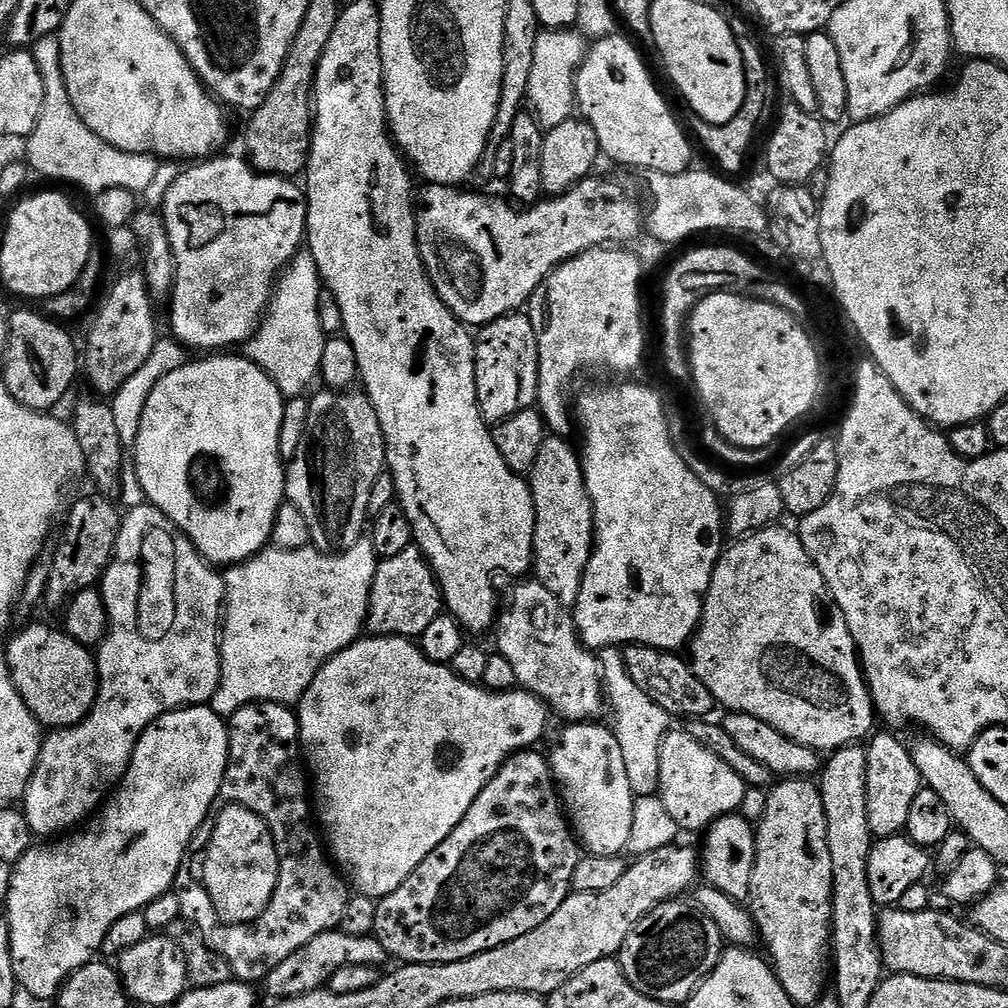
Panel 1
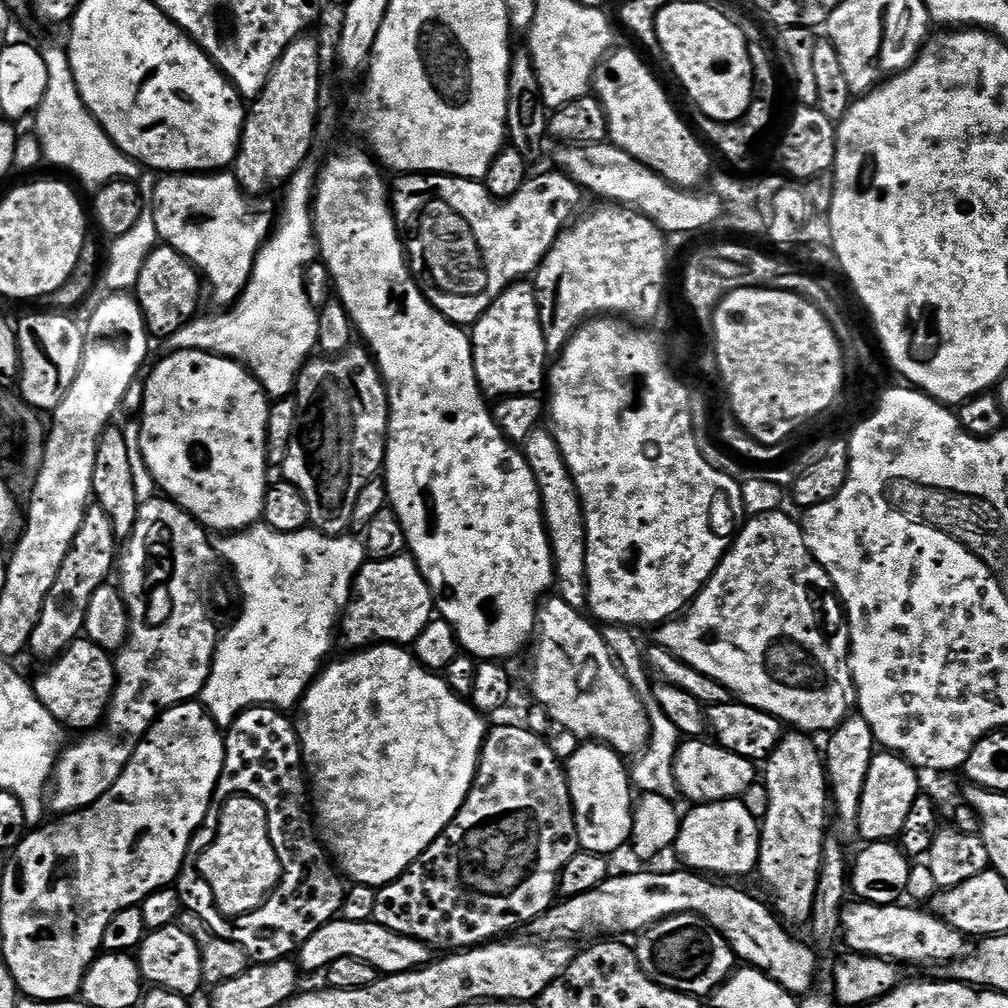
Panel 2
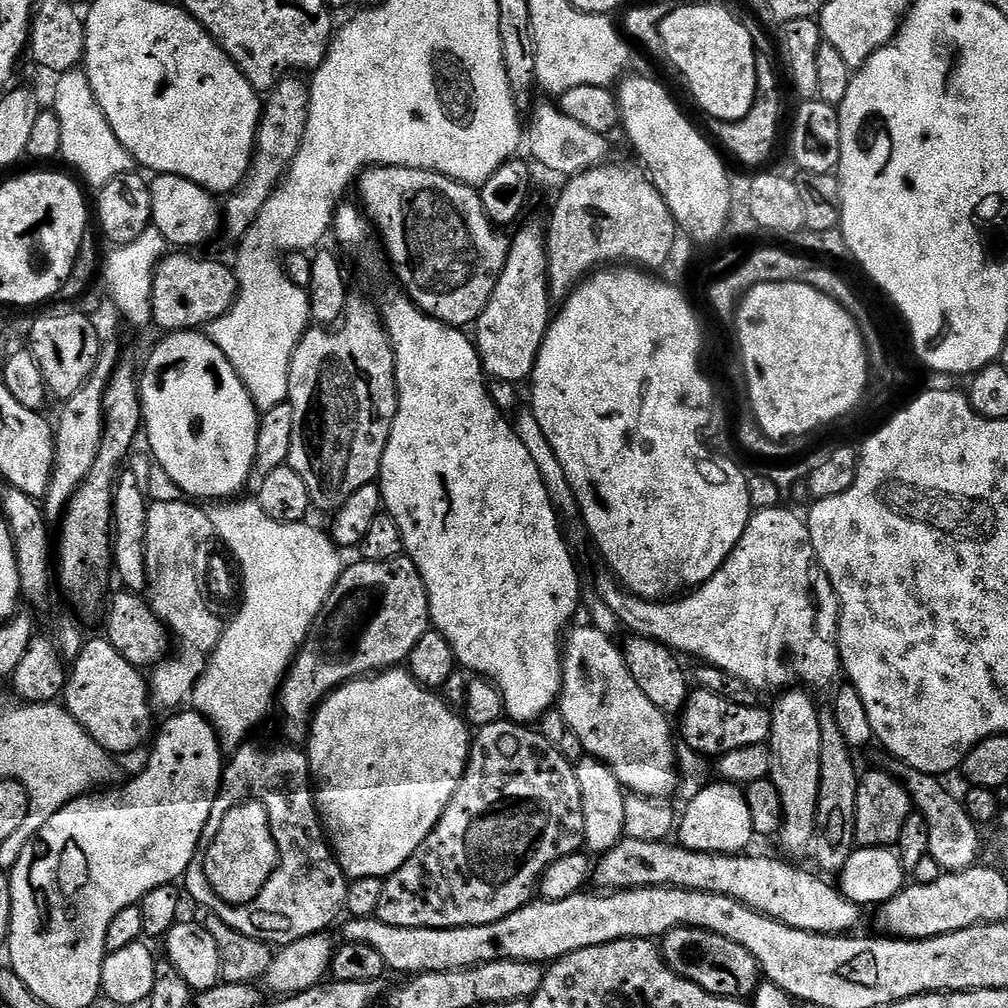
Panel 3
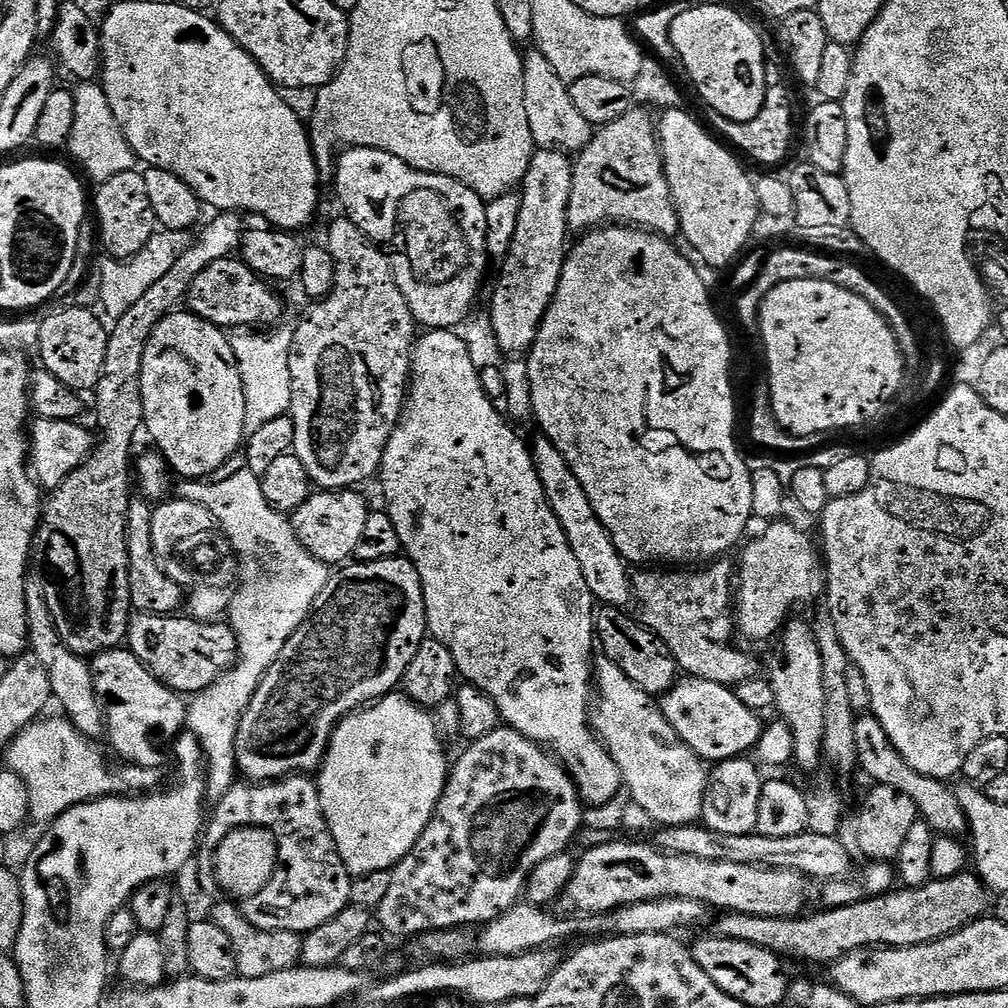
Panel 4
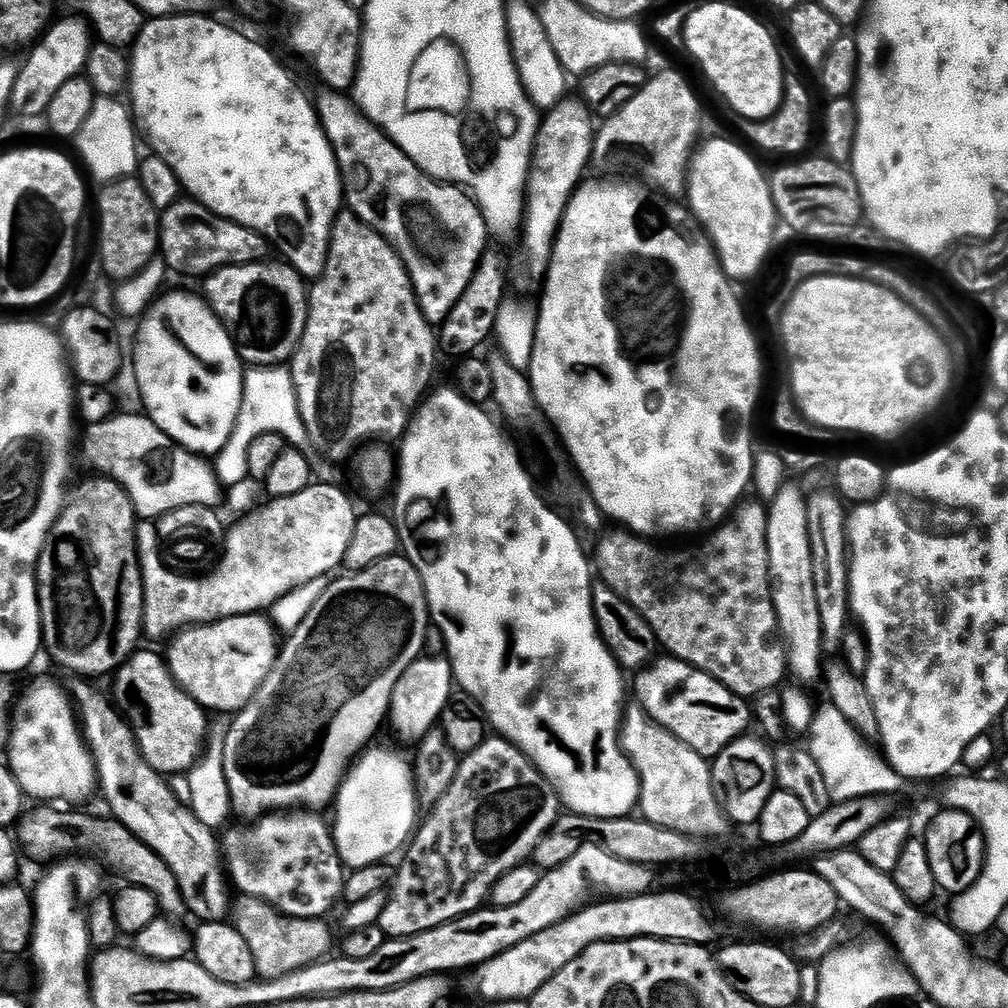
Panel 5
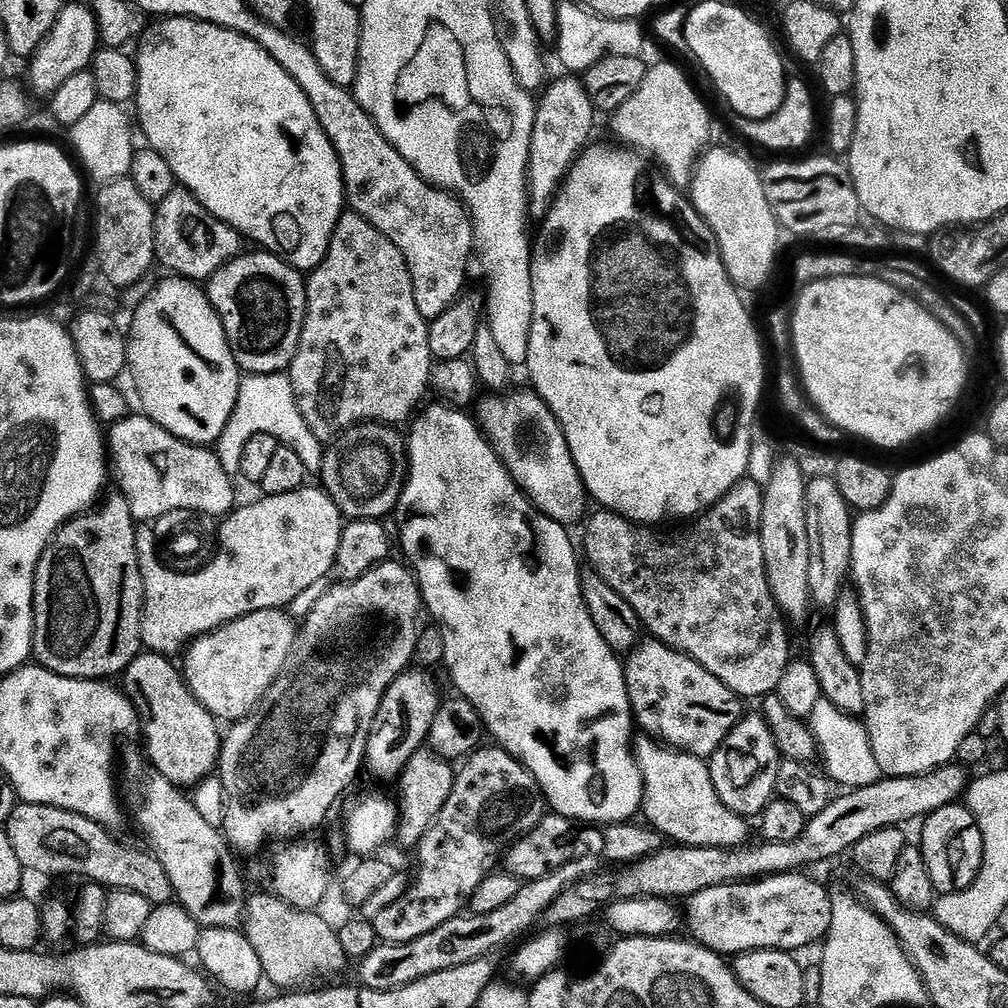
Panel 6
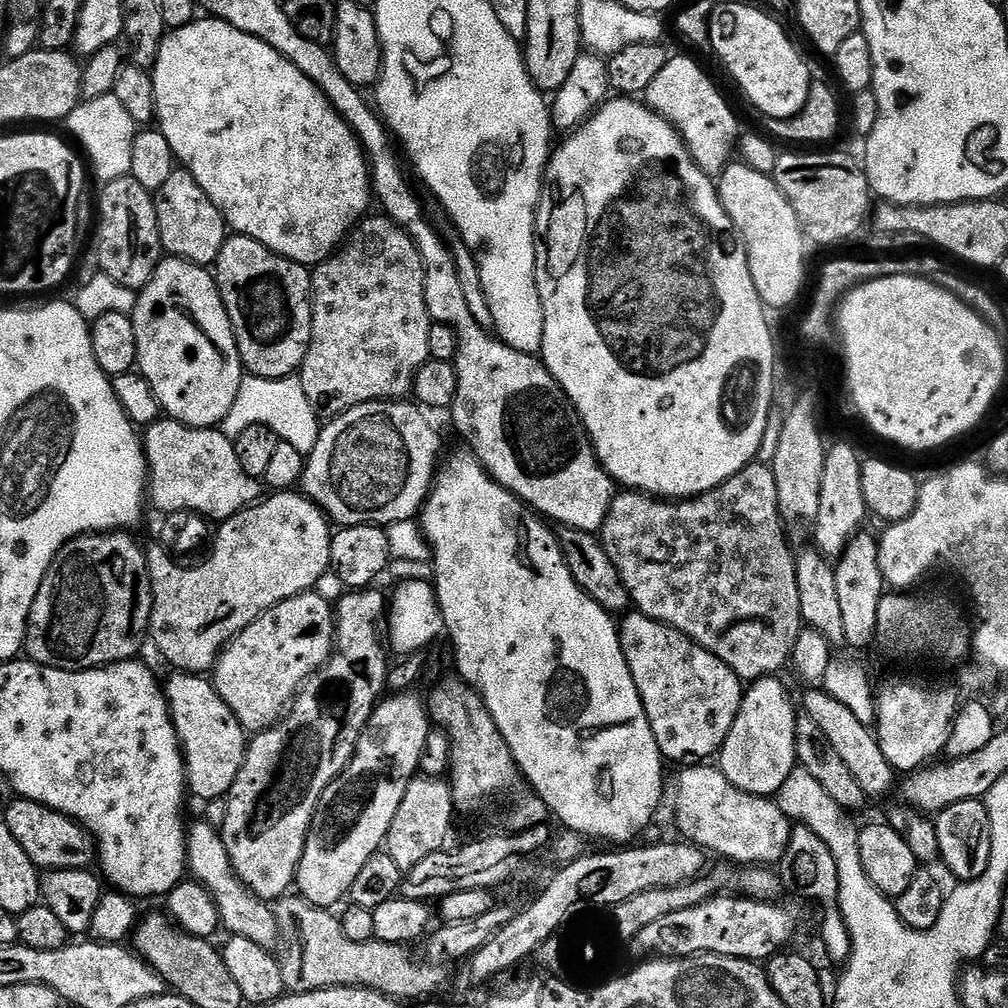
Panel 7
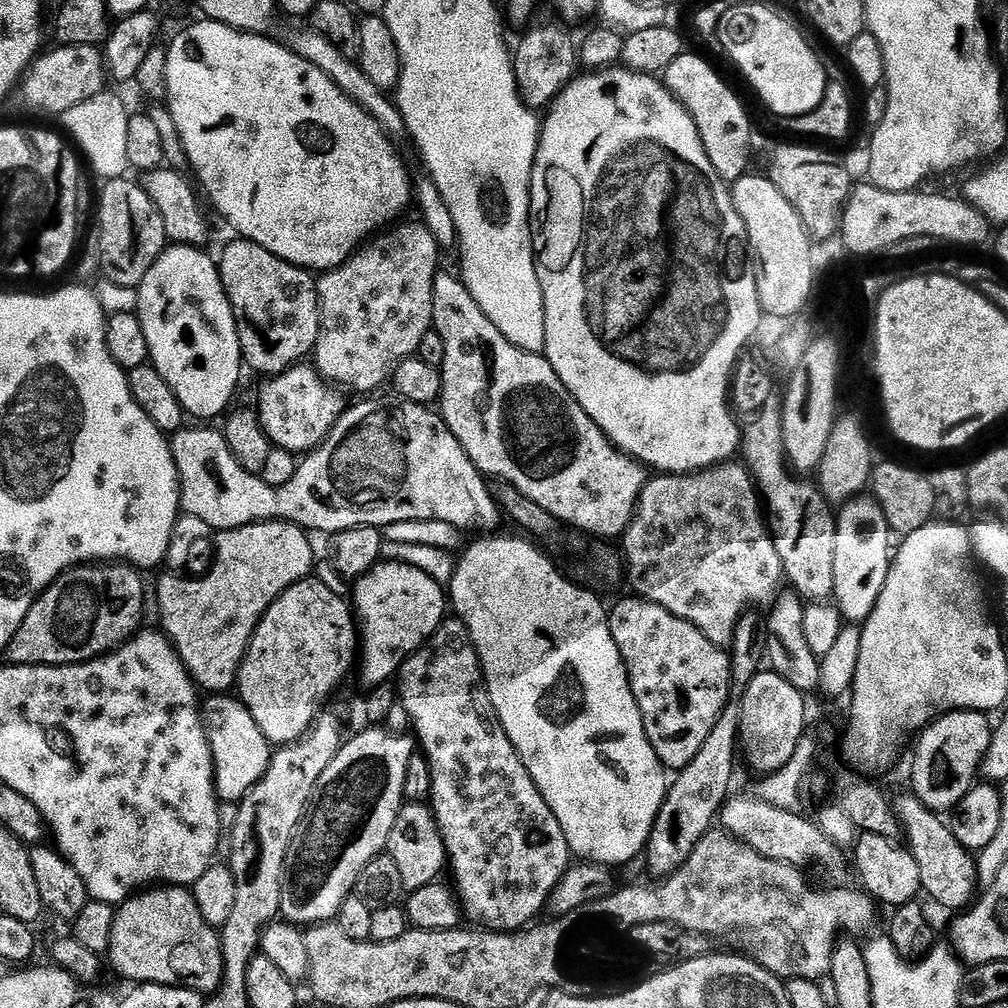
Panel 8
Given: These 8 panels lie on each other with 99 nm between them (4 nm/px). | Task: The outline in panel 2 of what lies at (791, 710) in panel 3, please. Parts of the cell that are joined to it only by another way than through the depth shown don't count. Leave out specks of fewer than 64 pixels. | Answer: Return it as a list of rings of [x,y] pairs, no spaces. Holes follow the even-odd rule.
[[[789,733],[781,735],[780,745],[766,761],[768,769],[762,772],[762,783],[769,792],[769,808],[760,824],[758,875],[772,891],[771,903],[781,921],[807,925],[816,901],[828,816],[830,820],[830,789],[821,749],[815,748],[805,733]]]

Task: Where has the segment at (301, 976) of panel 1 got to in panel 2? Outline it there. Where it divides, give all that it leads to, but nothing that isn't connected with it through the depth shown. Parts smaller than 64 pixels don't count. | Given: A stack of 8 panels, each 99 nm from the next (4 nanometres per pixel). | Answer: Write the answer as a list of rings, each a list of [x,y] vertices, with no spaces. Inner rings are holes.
[[[343,918],[334,919],[326,926],[314,930],[314,934],[310,934],[310,938],[306,938],[306,942],[298,949],[298,964],[305,973],[323,973],[330,962],[338,962],[338,958],[358,958],[358,962],[370,962],[377,973],[393,976],[413,972],[415,968],[425,968],[432,963],[434,952],[420,940],[394,934],[394,930],[386,930],[386,926],[377,924],[373,919],[348,921]]]

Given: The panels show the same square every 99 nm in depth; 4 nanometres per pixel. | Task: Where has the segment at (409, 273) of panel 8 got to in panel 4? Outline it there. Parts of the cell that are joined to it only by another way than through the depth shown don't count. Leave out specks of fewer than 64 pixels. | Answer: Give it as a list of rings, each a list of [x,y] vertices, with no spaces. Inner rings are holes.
[[[339,218],[328,228],[328,241],[326,241],[326,247],[328,253],[332,255],[332,261],[334,262],[334,286],[330,290],[330,294],[324,300],[318,300],[312,303],[309,303],[307,306],[308,313],[300,320],[300,325],[297,328],[294,328],[292,332],[292,345],[288,351],[288,369],[290,370],[290,382],[292,383],[292,406],[290,409],[290,415],[292,421],[294,422],[294,446],[292,447],[292,452],[296,457],[302,462],[302,466],[306,466],[306,474],[310,474],[313,485],[320,490],[352,490],[357,486],[356,484],[364,484],[368,479],[375,477],[380,471],[381,464],[384,463],[384,448],[388,445],[388,439],[392,437],[392,431],[395,430],[396,425],[400,422],[400,414],[404,411],[404,406],[406,403],[406,397],[408,395],[408,389],[410,387],[410,377],[412,375],[412,354],[416,347],[416,341],[418,339],[418,325],[416,320],[412,316],[412,311],[408,305],[408,300],[402,294],[402,290],[398,290],[396,285],[396,279],[392,273],[392,268],[388,265],[388,257],[384,255],[383,251],[373,241],[366,238],[366,234],[362,234],[362,230],[358,230],[358,226],[354,226],[354,222],[347,218]]]

